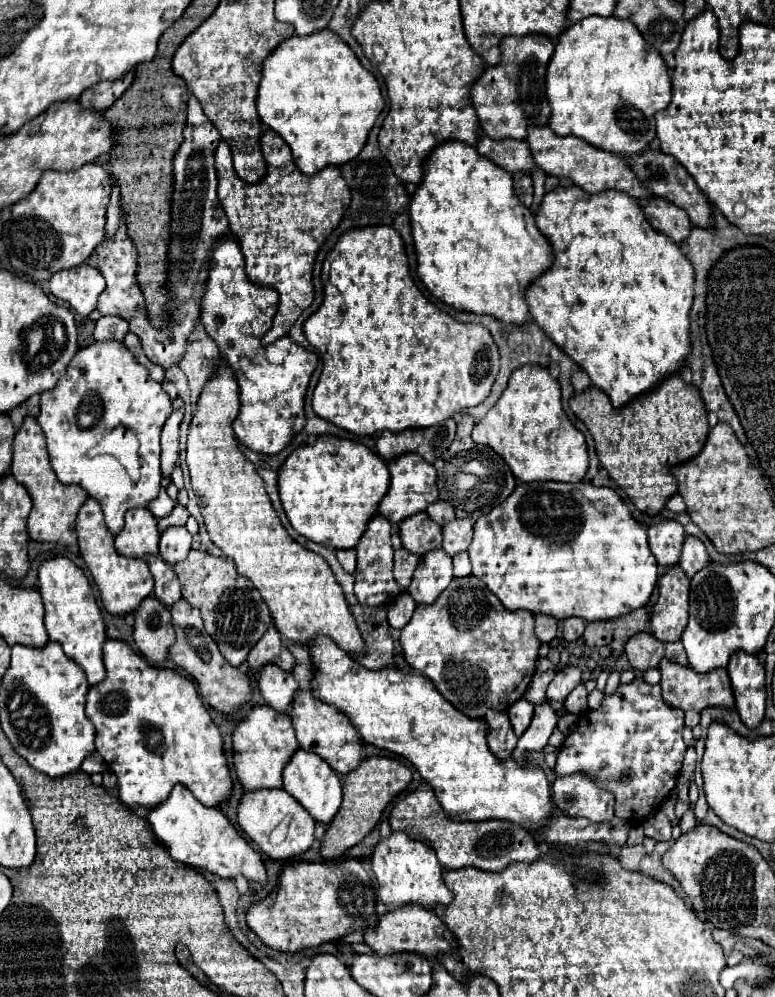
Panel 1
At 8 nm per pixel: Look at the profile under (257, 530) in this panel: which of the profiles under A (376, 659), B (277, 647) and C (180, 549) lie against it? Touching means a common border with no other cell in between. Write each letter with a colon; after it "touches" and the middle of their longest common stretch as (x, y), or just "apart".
A: touches (359, 631)
B: touches (280, 633)
C: apart

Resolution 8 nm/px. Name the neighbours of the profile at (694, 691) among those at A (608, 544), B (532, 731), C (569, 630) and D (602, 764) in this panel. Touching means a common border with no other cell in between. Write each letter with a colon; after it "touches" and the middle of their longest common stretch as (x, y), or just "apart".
A: apart
B: apart
C: apart
D: touches (666, 701)

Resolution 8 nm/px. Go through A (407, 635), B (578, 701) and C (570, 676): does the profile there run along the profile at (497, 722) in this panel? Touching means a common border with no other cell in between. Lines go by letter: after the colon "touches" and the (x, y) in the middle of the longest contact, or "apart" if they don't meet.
A: touches (495, 709)
B: apart
C: apart

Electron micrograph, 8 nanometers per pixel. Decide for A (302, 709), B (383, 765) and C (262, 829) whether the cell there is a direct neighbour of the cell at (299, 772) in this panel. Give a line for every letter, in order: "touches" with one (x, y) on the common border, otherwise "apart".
A: touches (323, 759)
B: touches (341, 800)
C: touches (299, 803)

